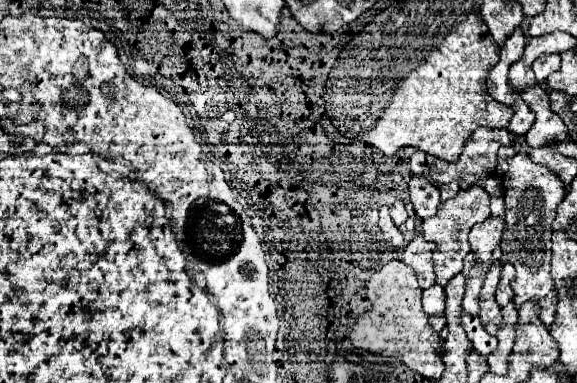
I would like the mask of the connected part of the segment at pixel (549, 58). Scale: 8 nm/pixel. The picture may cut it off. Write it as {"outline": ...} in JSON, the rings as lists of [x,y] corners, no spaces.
{"outline":[[[543,54],[533,62],[533,72],[539,82],[545,82],[545,78],[557,68],[559,68],[559,54]]]}

